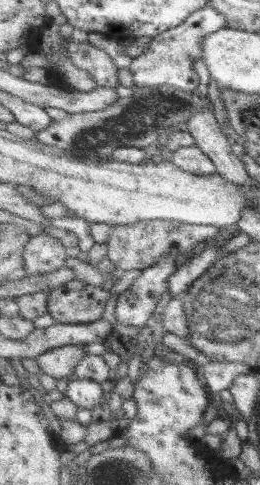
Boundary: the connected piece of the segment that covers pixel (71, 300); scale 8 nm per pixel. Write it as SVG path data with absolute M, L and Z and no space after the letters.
M77 279L50 290L50 314L57 323L84 324L103 319L111 292L98 285Z

